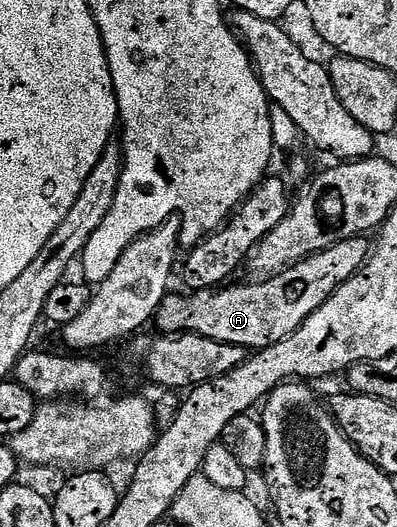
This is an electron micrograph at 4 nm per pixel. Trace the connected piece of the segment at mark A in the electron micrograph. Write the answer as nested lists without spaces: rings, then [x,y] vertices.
[[[361,236],[340,242],[272,278],[252,280],[249,286],[229,285],[215,292],[188,296],[192,298],[183,298],[176,292],[169,293],[156,309],[154,326],[168,336],[201,334],[222,344],[244,346],[249,352],[259,352],[283,338],[289,338],[323,302],[331,298],[343,282],[363,271],[370,257],[368,241],[367,237]]]

